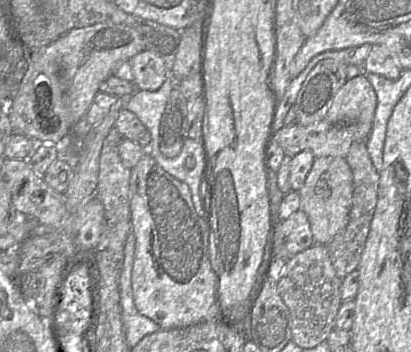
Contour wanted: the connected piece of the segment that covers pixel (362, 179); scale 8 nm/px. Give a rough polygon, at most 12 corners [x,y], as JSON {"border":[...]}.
{"border":[[366,142],[352,143],[349,221],[327,248],[340,278],[357,269],[378,200],[380,174]]}

